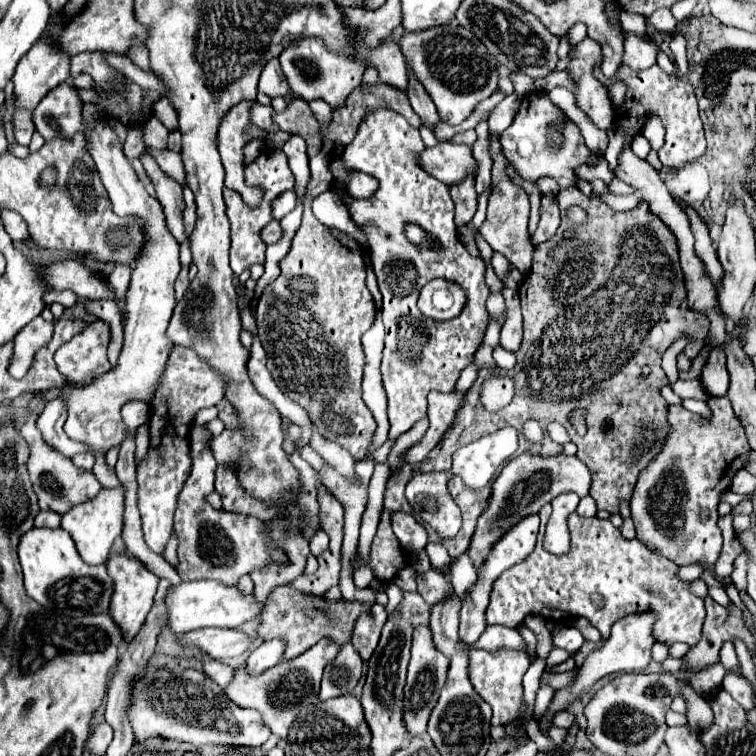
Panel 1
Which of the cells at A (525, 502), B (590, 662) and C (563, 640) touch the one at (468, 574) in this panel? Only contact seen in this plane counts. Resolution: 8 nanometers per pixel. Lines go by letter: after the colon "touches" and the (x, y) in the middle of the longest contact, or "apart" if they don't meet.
A: touches (472, 561)
B: apart
C: apart

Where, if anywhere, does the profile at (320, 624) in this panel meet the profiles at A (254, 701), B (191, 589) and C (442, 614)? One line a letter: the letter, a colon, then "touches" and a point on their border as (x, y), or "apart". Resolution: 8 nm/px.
A: touches (311, 647)
B: touches (260, 611)
C: apart

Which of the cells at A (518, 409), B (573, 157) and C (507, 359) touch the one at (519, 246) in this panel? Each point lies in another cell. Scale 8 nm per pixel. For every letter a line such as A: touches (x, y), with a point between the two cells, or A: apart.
A: touches (531, 261)
B: touches (503, 152)
C: apart

